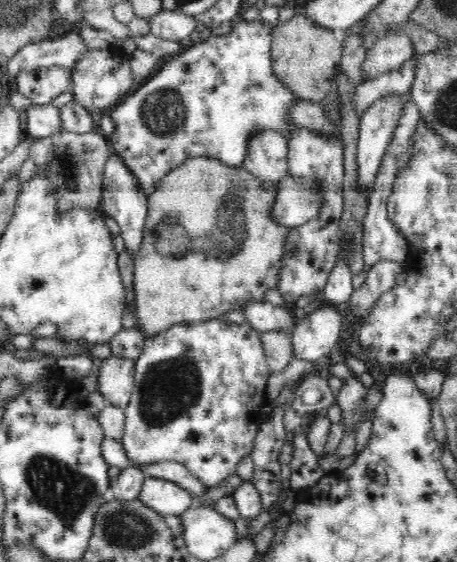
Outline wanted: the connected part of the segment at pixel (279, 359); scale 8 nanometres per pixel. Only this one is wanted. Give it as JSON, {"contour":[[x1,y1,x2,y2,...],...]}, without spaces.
{"contour":[[284,330,259,332,270,373,281,372,293,358,292,335]]}

